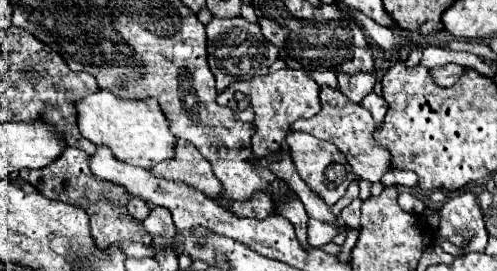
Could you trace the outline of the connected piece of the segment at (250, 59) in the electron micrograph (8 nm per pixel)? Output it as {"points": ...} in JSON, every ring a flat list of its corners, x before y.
{"points":[[212,18,206,26,208,34,208,64,216,78,216,90,224,92,238,80,250,80,260,74,268,74,270,66,278,58,278,48,270,44,258,24,250,24,244,18]]}

